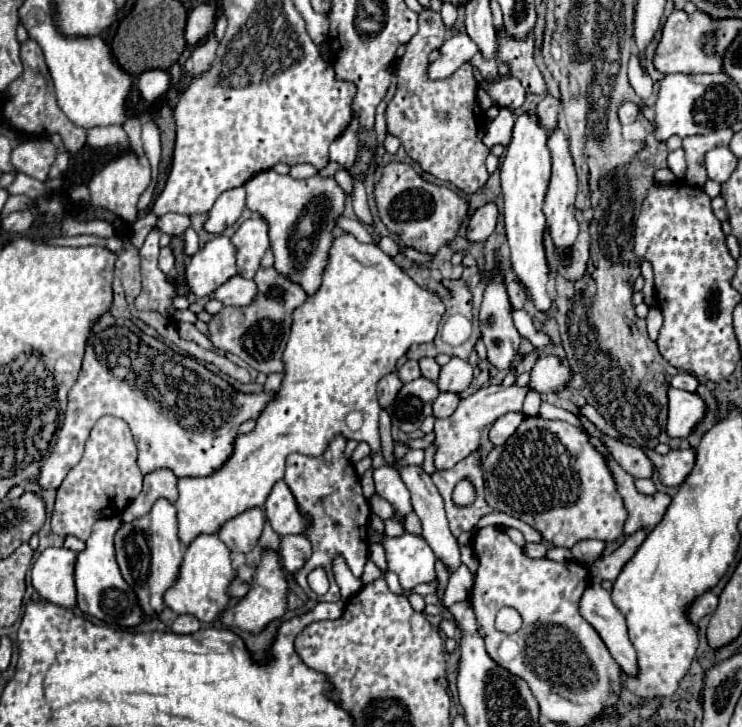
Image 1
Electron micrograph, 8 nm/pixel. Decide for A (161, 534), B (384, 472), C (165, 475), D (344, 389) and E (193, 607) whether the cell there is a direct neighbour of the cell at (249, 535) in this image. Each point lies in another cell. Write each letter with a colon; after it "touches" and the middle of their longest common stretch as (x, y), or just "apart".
A: apart
B: apart
C: apart
D: touches (238, 514)
E: touches (224, 543)

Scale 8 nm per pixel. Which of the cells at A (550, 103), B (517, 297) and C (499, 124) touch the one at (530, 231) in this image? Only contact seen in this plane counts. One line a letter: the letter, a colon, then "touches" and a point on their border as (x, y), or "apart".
A: touches (539, 124)
B: touches (524, 287)
C: touches (512, 133)

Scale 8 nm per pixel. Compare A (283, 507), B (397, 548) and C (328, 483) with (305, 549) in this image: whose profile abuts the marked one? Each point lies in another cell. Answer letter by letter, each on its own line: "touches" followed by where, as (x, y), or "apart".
A: touches (292, 534)
B: apart
C: touches (309, 557)

